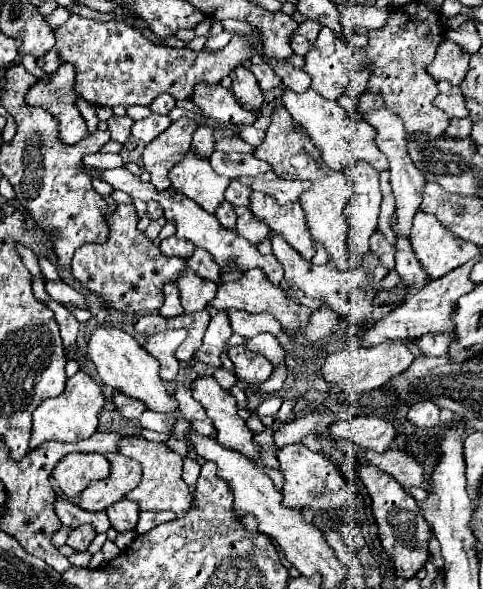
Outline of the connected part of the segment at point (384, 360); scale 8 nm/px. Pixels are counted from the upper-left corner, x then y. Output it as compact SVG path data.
M381 342L371 348L353 348L345 346L335 354L329 354L319 368L319 374L325 378L327 384L339 384L343 392L361 394L373 388L385 386L397 374L403 374L415 360L407 342Z

